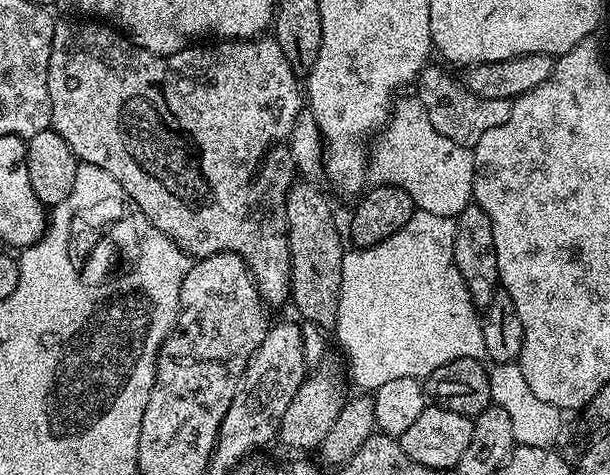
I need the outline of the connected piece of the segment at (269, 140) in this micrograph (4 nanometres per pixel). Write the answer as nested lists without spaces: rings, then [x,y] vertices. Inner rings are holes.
[[[77,20],[81,22],[58,21],[53,28],[51,40],[51,60],[47,64],[47,88],[51,96],[51,129],[75,152],[78,162],[103,167],[115,180],[119,180],[121,193],[130,203],[141,209],[140,217],[163,232],[172,242],[194,259],[206,258],[219,252],[238,254],[247,264],[249,274],[257,285],[266,307],[281,306],[290,301],[291,252],[289,251],[289,225],[285,209],[289,189],[293,187],[293,154],[289,151],[289,137],[293,134],[293,125],[297,122],[301,110],[303,114],[303,86],[299,75],[287,64],[283,48],[279,48],[277,39],[272,36],[239,38],[236,40],[217,40],[212,44],[190,44],[174,54],[152,54],[136,46],[133,39],[120,30],[97,20]]]

